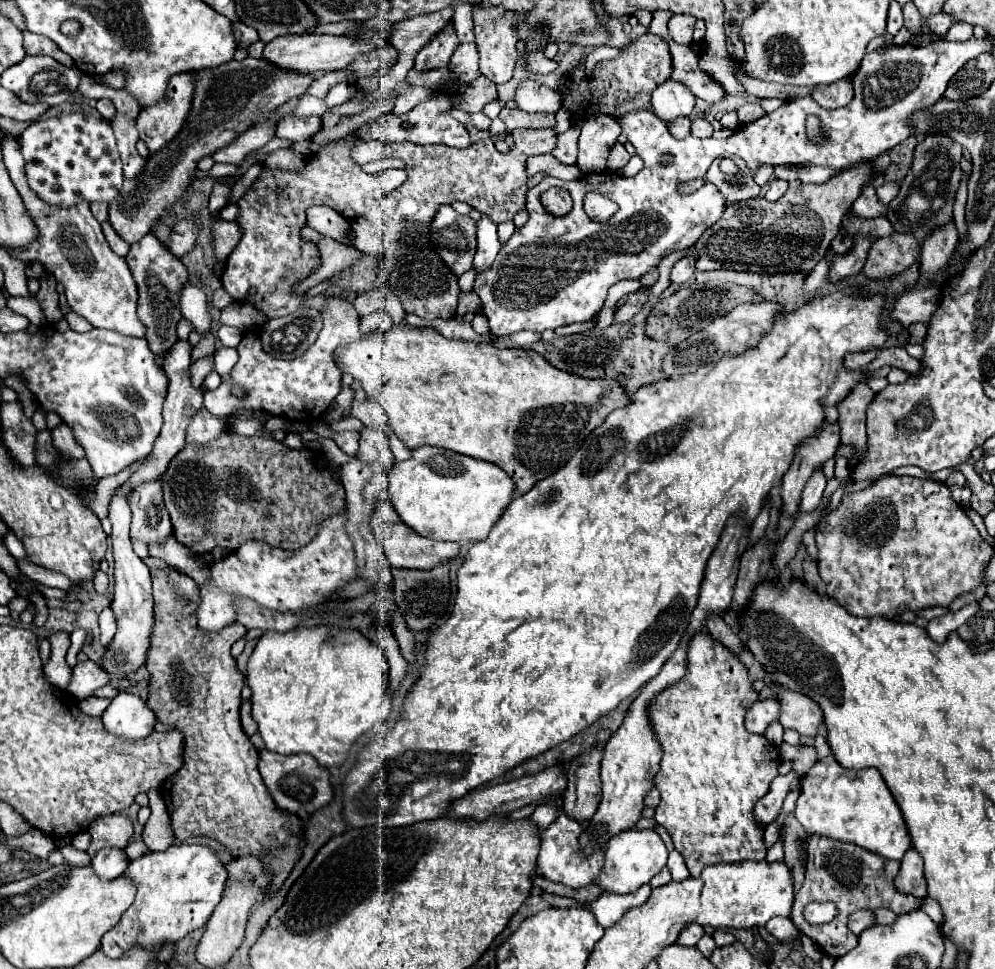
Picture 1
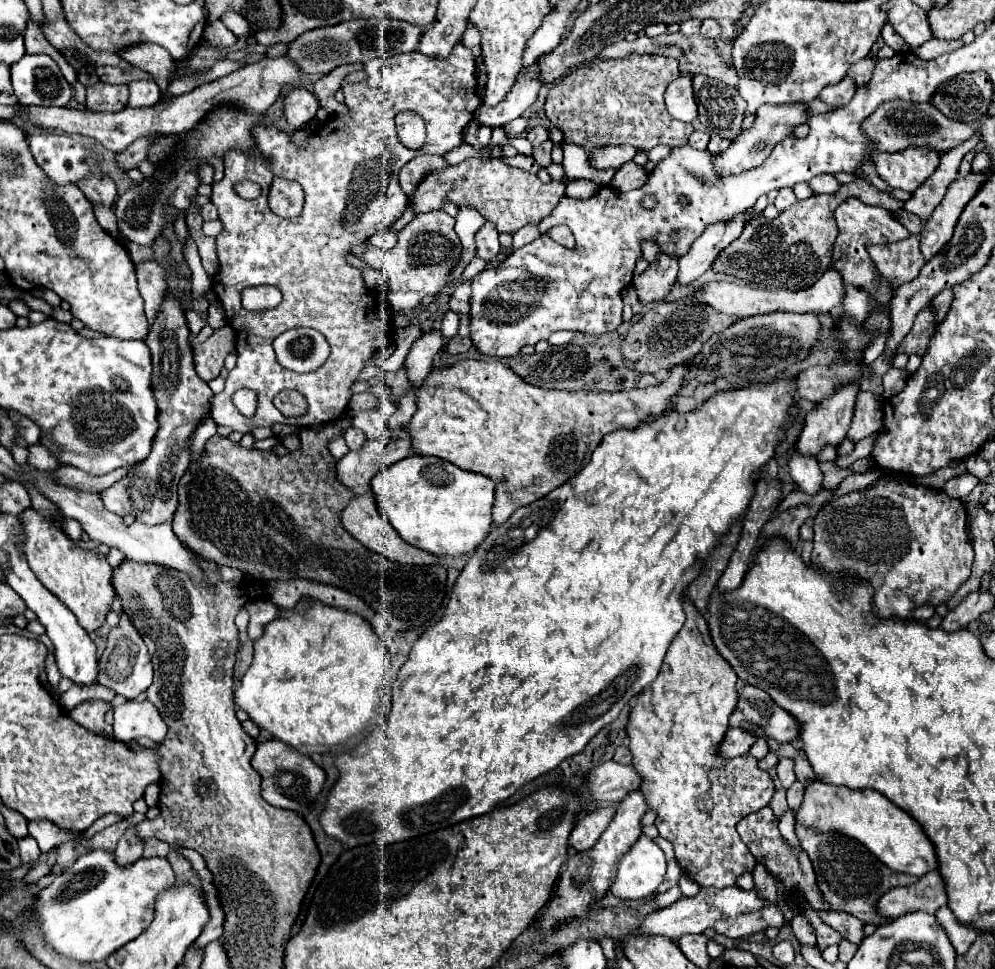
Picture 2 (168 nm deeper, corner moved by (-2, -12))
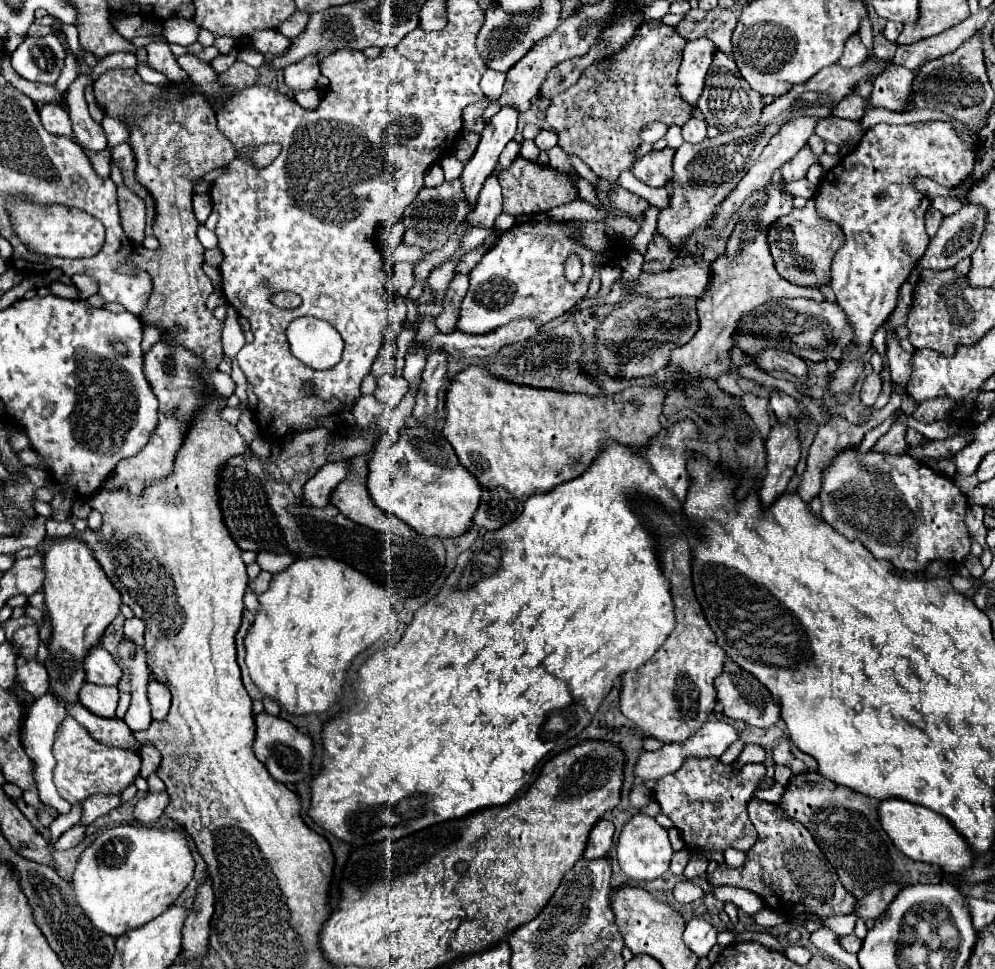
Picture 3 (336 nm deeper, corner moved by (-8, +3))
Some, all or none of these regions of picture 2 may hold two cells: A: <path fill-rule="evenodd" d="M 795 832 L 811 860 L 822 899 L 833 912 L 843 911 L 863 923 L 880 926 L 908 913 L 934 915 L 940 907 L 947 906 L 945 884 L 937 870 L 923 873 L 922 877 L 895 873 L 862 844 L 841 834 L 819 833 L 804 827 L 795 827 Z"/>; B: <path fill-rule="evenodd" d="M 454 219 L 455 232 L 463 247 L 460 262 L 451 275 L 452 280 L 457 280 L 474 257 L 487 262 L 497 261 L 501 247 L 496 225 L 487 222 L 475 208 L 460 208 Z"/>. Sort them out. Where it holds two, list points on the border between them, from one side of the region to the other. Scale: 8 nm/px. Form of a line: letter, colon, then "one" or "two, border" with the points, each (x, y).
A: two, border (919, 879), (906, 885), (893, 886), (878, 899), (876, 903), (878, 911), (892, 919)
B: two, border (487, 222), (475, 233), (475, 256)

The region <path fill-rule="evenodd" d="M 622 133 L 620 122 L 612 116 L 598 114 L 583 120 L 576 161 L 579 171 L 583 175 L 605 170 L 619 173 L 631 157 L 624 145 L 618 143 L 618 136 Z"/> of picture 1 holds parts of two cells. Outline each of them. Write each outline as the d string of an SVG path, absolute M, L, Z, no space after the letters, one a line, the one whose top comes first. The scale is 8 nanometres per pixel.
M605 114L591 116L582 121L578 138L577 168L583 175L603 172L607 169L607 156L618 136L622 134L620 122Z
M614 144L607 156L607 171L610 173L619 173L629 162L631 155L628 154L624 145Z

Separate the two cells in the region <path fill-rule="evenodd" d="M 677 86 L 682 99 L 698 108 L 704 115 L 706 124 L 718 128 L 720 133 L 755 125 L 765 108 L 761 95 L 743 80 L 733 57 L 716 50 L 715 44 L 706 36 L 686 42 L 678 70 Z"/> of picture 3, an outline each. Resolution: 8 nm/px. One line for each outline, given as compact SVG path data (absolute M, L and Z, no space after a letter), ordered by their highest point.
M706 36L686 42L678 70L677 86L682 99L689 105L696 106L705 85L707 71L716 53L715 44Z
M717 50L707 71L704 88L695 107L704 115L706 124L718 128L720 133L731 132L735 131L735 128L745 129L755 125L761 118L765 104L760 96L751 89L746 80L743 80L733 57Z

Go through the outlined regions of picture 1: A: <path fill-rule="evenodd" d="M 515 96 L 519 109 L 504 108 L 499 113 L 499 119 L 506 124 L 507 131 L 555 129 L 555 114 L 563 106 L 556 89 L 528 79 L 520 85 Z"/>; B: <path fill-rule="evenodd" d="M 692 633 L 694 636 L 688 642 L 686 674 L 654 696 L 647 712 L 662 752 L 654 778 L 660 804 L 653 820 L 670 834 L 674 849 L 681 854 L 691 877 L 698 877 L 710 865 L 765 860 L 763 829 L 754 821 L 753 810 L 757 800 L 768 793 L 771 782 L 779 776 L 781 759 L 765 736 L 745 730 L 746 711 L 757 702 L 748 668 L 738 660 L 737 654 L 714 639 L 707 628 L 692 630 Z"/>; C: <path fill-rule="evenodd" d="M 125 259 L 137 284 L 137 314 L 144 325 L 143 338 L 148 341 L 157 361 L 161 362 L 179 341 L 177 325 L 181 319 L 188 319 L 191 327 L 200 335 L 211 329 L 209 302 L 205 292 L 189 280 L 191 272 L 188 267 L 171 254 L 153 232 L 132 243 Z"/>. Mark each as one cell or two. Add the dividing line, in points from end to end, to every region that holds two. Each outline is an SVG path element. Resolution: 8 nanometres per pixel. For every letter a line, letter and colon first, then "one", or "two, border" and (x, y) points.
A: two, border (519, 109), (528, 113), (550, 112), (554, 115)
B: one
C: two, border (188, 280), (182, 284), (178, 295), (178, 306), (183, 318)

